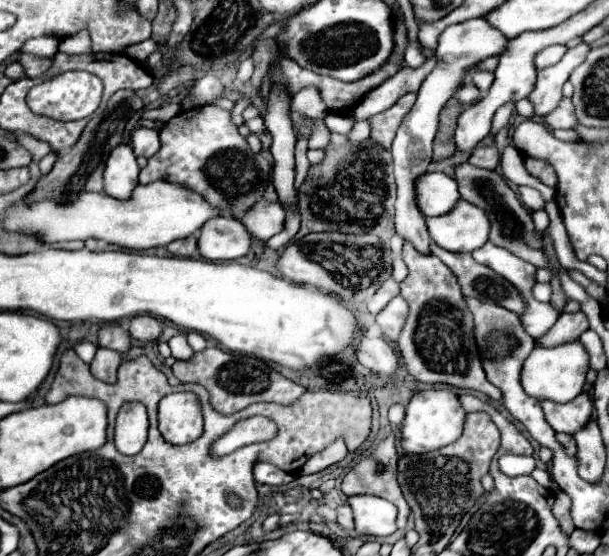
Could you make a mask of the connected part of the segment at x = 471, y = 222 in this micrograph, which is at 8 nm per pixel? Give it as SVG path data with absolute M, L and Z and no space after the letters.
M459 201L457 207L441 217L427 219L431 239L453 253L473 253L489 239L489 217L485 209Z

